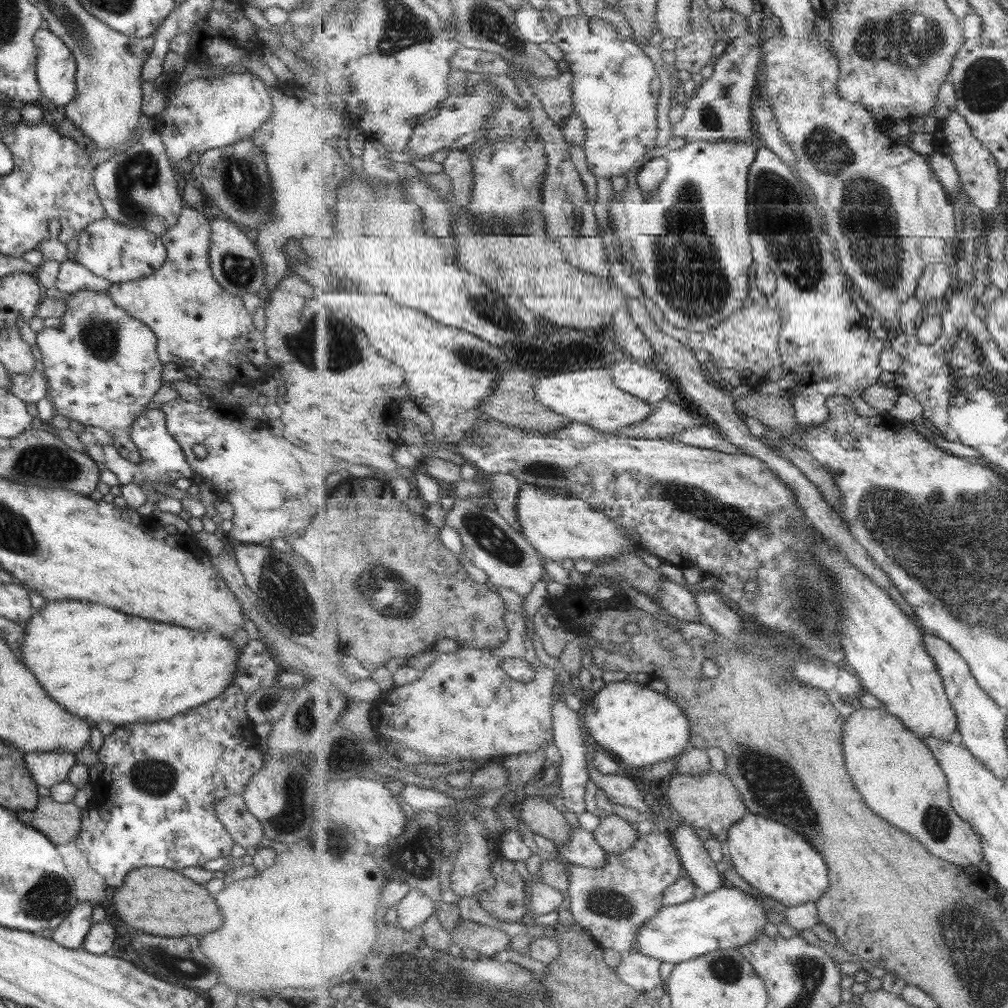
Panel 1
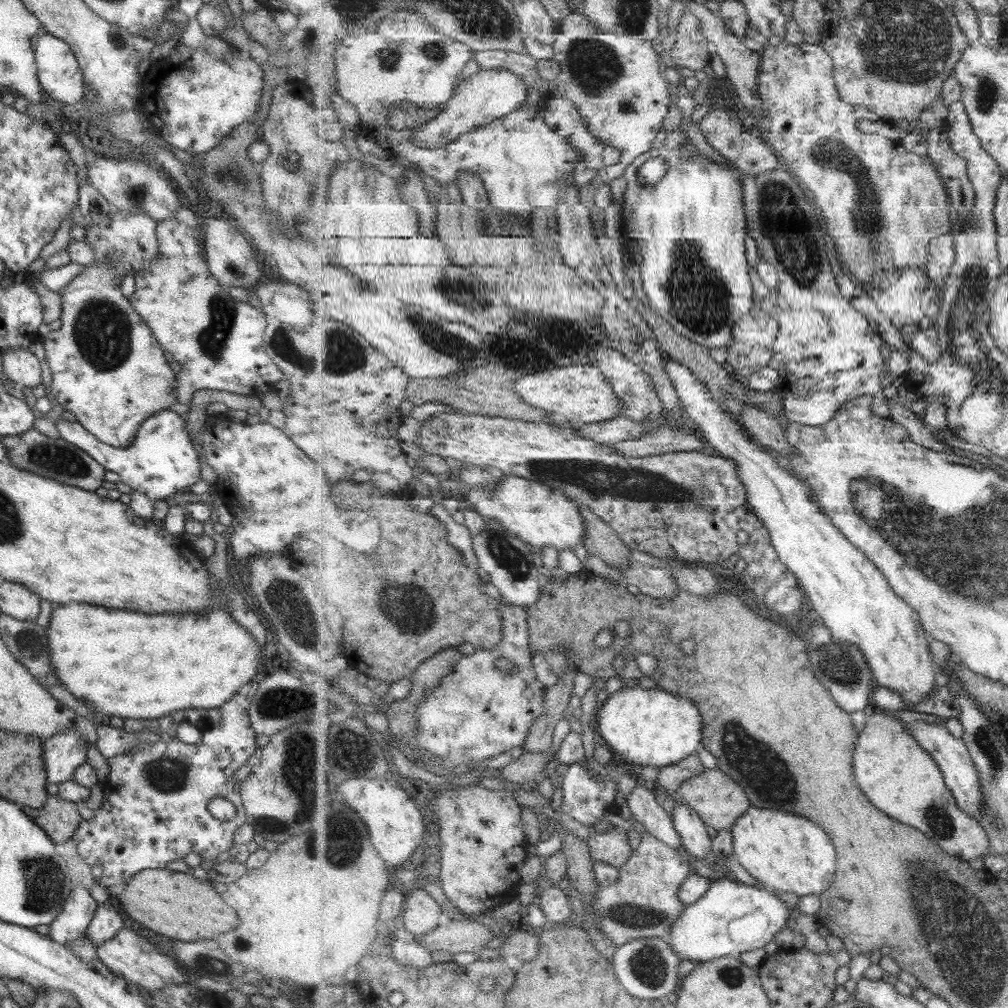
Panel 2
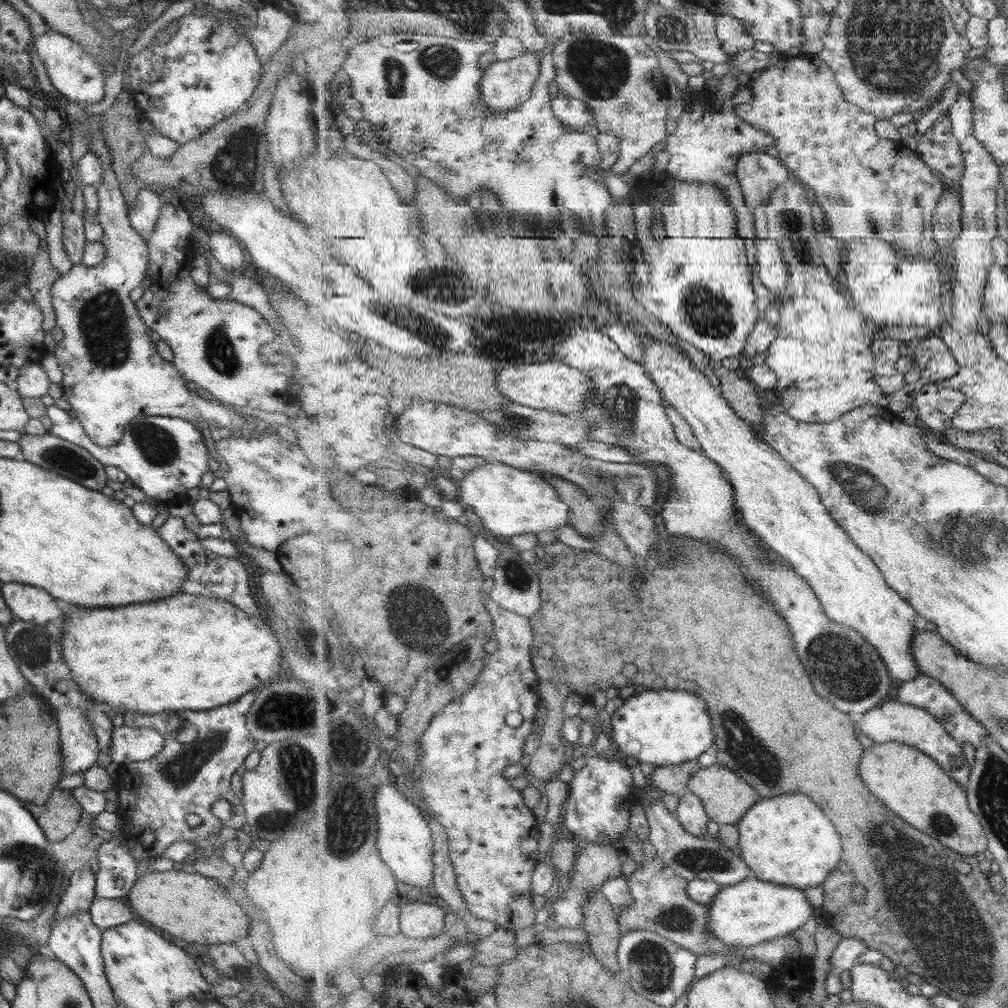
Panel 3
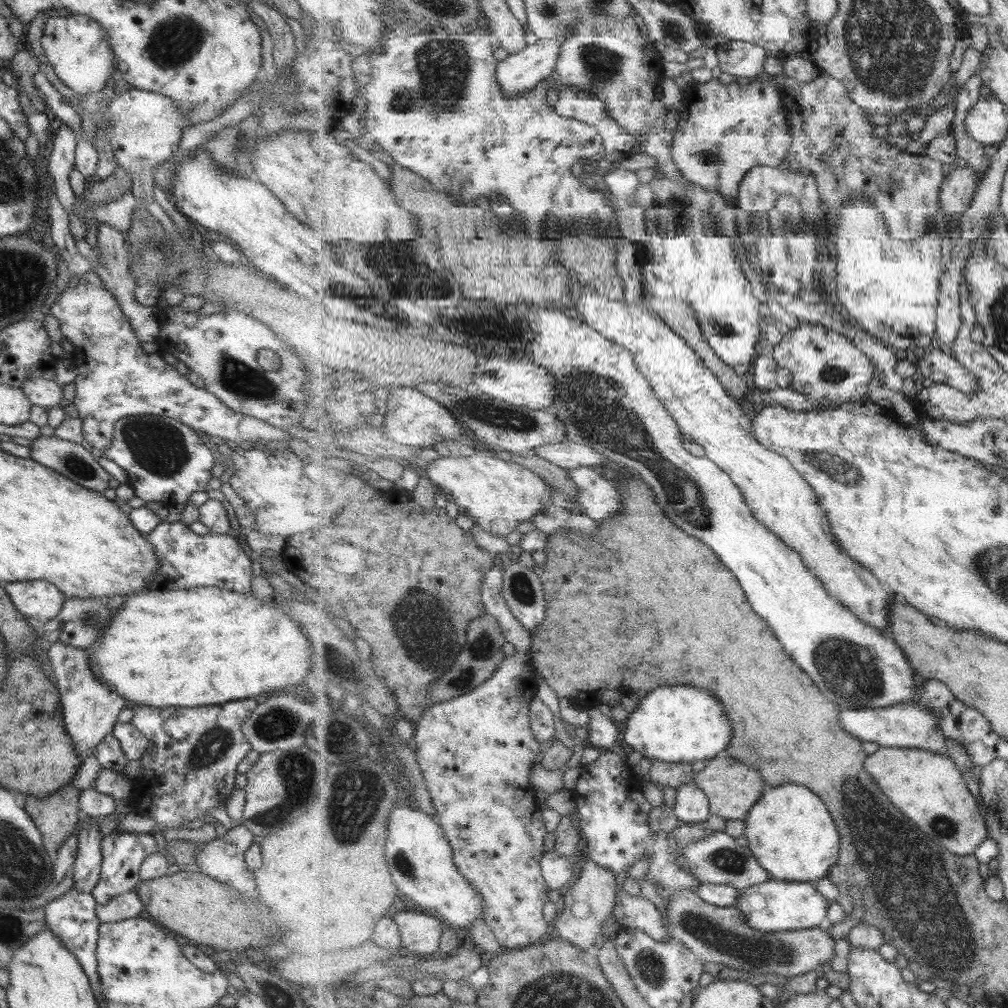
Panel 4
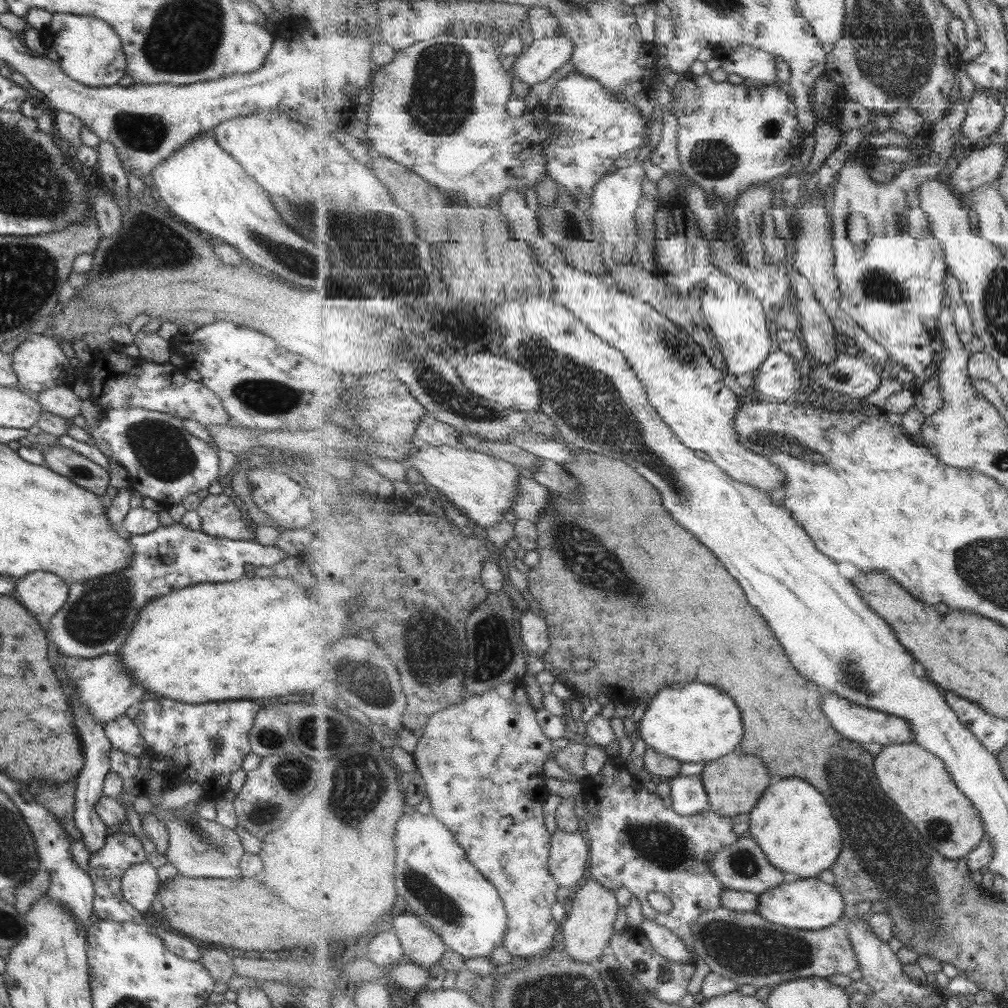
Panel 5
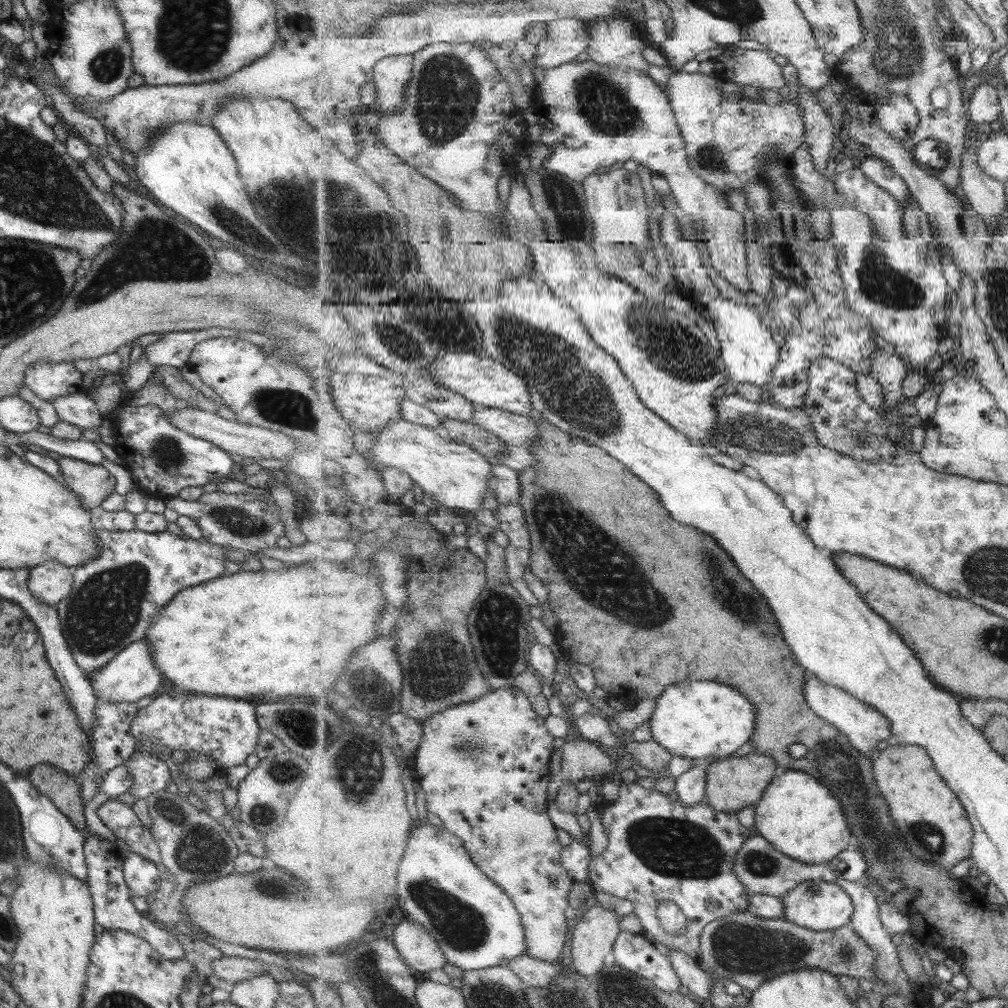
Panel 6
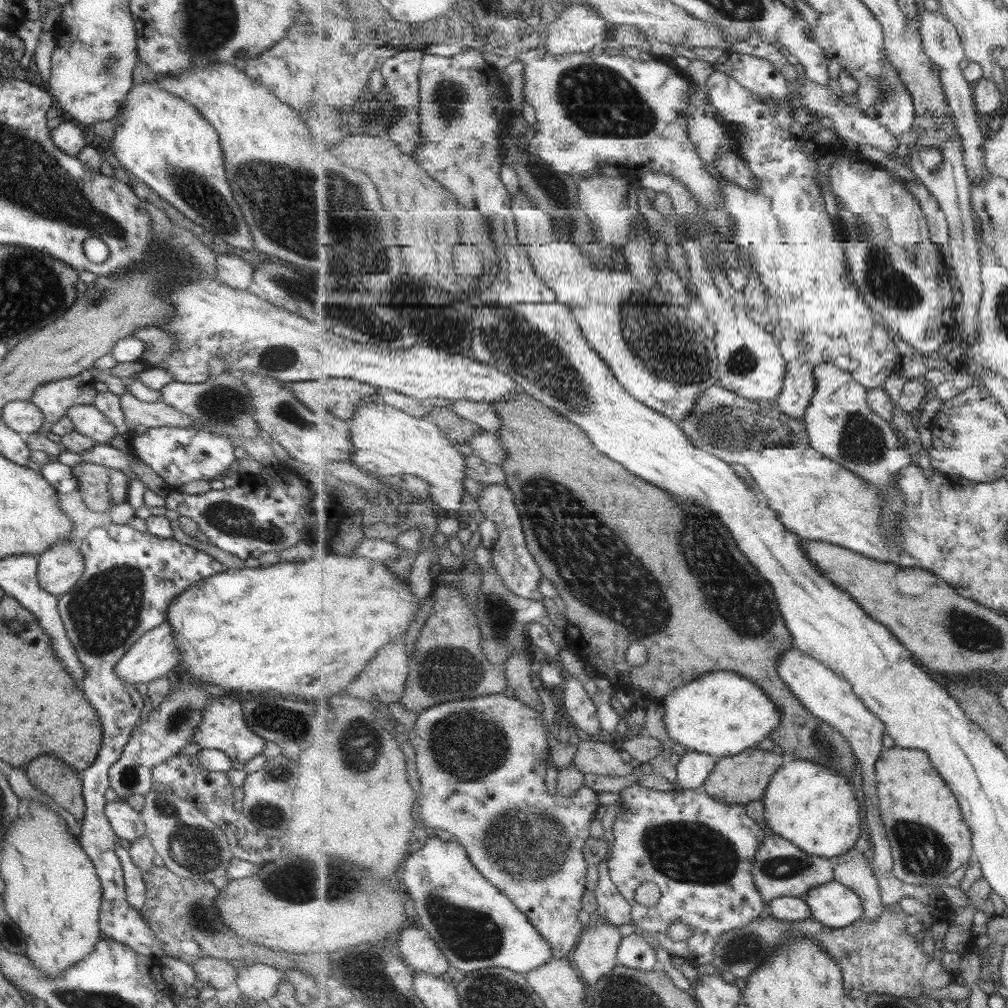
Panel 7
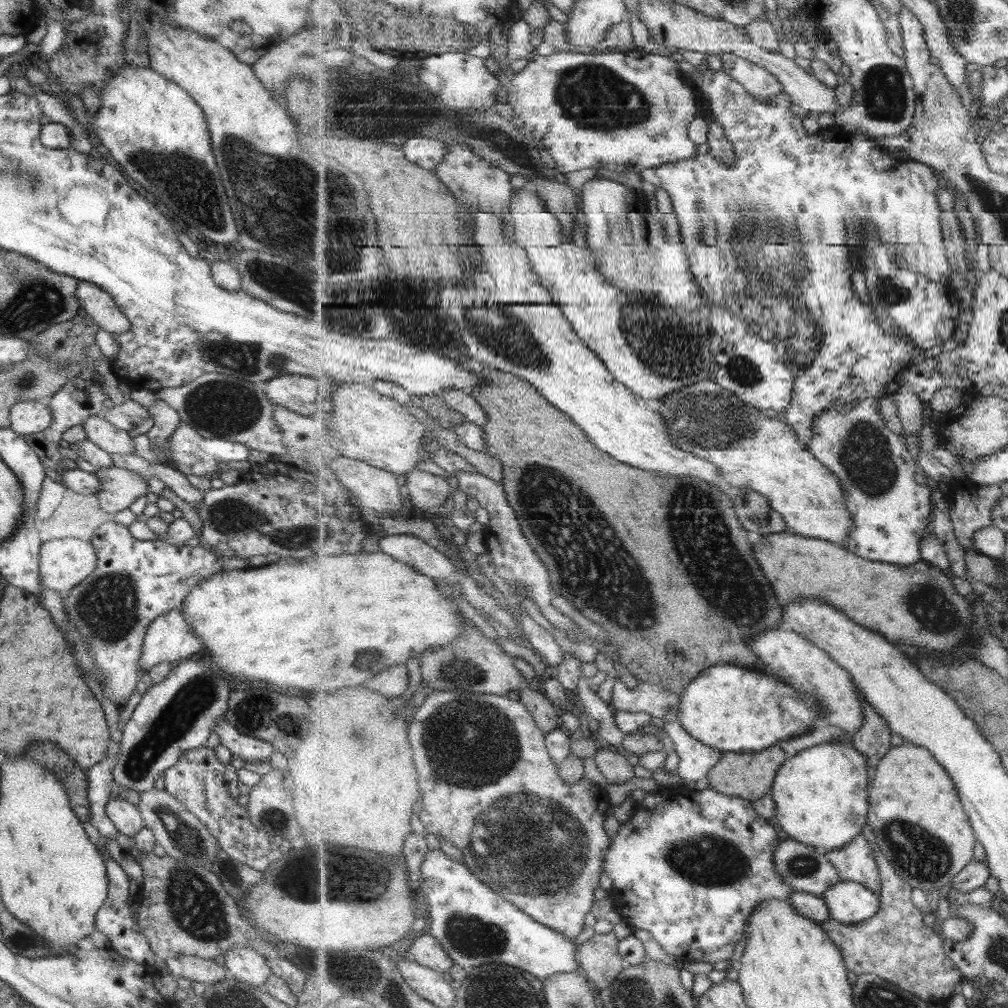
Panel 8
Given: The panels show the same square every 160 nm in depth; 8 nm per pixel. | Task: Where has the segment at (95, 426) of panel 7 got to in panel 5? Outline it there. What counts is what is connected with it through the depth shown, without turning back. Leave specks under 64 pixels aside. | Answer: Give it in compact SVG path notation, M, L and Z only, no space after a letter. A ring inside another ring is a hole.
M67 386L47 387L34 394L34 399L38 402L41 411L59 418L72 419L79 414L81 400Z

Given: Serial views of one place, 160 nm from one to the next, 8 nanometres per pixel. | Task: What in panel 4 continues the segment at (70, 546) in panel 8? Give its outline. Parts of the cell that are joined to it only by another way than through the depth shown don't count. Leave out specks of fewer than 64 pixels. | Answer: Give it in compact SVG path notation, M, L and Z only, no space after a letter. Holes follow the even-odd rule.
M46 581L9 582L1 584L1 588L3 588L3 591L5 591L11 604L19 614L23 614L25 619L36 618L39 622L43 622L43 624L55 618L65 601L64 595L59 593L55 586Z

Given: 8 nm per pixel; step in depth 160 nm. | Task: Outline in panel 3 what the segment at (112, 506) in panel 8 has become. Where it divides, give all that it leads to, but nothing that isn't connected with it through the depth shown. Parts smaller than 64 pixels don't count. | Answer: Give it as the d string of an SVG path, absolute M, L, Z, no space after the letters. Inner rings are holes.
M48 432L42 435L23 433L17 440L17 444L19 444L24 460L43 470L49 470L63 478L68 478L92 491L100 491L105 486L107 478L104 466L86 450L71 444L71 442L61 440Z

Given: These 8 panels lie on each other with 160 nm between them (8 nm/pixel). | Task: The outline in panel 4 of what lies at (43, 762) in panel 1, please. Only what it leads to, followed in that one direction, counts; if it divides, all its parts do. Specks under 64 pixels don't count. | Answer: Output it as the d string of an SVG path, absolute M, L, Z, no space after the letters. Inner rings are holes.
M64 642L50 643L46 650L47 660L51 664L60 698L61 718L66 733L71 739L78 759L82 762L90 754L94 754L99 741L112 732L116 723L119 710L124 707L125 701L109 690L103 684L99 684L91 674L89 668L89 652L69 646Z

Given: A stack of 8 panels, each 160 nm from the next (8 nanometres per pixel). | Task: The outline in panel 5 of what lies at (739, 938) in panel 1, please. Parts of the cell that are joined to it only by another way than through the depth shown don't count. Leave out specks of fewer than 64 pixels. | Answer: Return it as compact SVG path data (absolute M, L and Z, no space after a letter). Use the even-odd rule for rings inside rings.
M817 876L805 879L788 878L779 886L761 894L725 889L722 892L722 906L731 910L757 912L769 922L801 930L821 930L835 923L842 924L842 916L849 908L841 891Z

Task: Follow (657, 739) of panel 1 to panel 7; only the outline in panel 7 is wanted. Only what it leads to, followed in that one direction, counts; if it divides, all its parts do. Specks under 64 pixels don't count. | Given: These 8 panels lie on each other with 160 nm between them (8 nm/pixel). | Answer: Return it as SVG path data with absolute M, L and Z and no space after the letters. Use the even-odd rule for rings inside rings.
M711 672L701 680L695 680L670 692L663 700L665 722L670 738L684 746L685 750L697 750L715 758L740 755L744 750L755 748L759 742L769 738L779 726L782 712L771 697L751 679L735 672Z

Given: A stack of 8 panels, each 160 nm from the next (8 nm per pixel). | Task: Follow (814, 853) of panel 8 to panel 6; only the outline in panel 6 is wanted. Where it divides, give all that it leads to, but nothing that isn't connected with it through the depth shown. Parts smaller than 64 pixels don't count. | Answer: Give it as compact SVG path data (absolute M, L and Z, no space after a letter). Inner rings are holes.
M754 833L746 840L743 848L737 853L735 868L746 889L751 894L768 894L782 897L806 880L820 880L835 883L838 876L828 862L823 864L807 864L787 856L777 850L764 836Z

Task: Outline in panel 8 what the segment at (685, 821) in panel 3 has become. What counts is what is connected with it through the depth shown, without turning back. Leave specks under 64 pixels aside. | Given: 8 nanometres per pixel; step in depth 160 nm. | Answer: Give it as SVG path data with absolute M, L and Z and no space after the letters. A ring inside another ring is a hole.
M678 720L665 721L663 726L663 730L672 739L673 750L679 756L678 776L686 783L708 778L711 769L721 760L723 752L690 736Z

